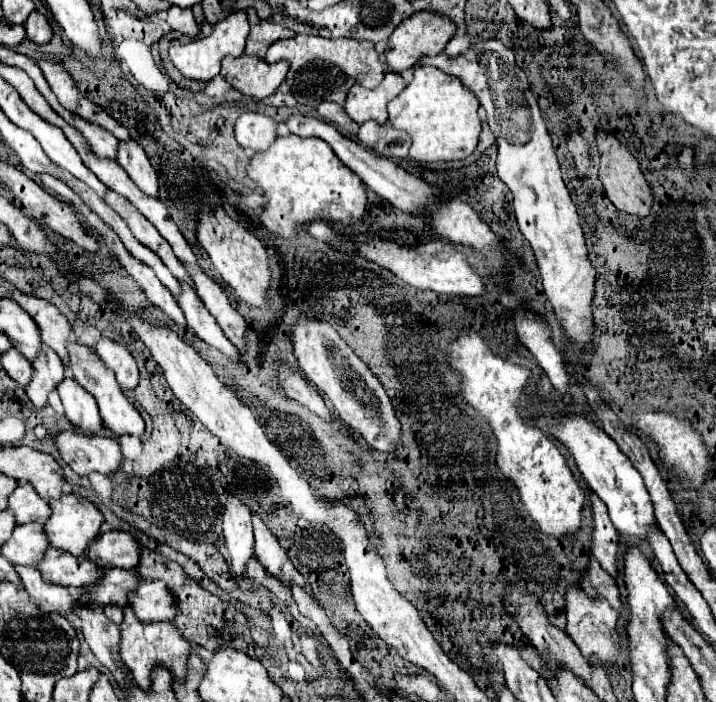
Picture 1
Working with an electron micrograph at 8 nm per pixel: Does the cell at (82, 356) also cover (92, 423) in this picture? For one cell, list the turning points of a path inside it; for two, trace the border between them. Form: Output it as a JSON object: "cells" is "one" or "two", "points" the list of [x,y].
{"cells":"two","points":[[69,374],[72,375],[91,395],[93,395],[95,401],[97,402],[99,413],[101,419],[103,420],[104,426]]}

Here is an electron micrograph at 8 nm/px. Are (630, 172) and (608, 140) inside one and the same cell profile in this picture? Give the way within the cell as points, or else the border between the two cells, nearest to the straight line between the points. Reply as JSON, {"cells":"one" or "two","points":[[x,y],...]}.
{"cells":"one","points":[[615,145]]}

